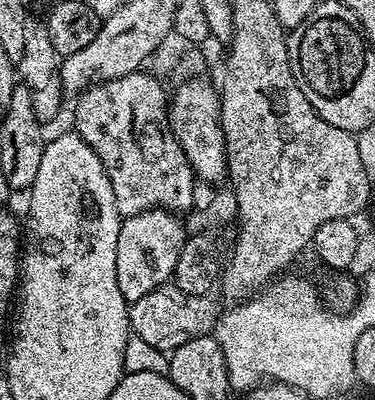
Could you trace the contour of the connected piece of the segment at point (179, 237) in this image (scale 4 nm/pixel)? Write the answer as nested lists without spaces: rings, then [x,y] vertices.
[[[155,209],[144,210],[122,221],[119,244],[115,244],[115,276],[126,302],[133,303],[172,279],[187,237],[187,229],[177,218],[180,217],[172,210]]]

